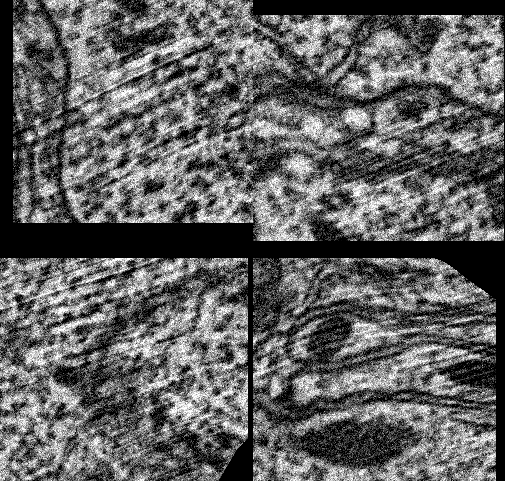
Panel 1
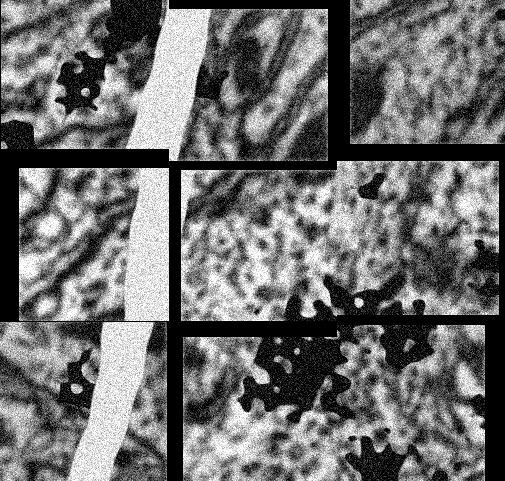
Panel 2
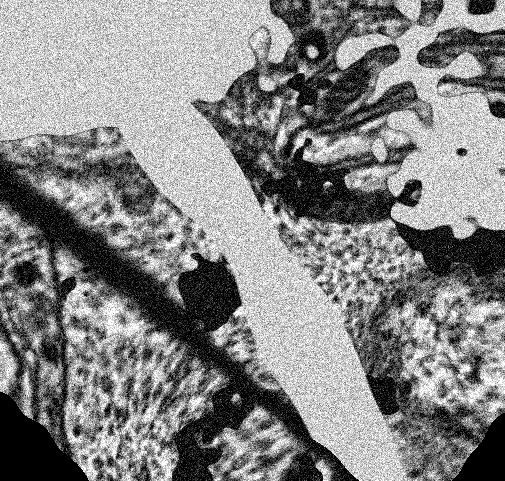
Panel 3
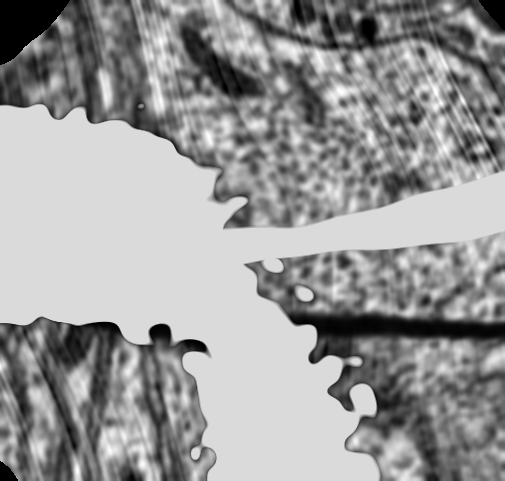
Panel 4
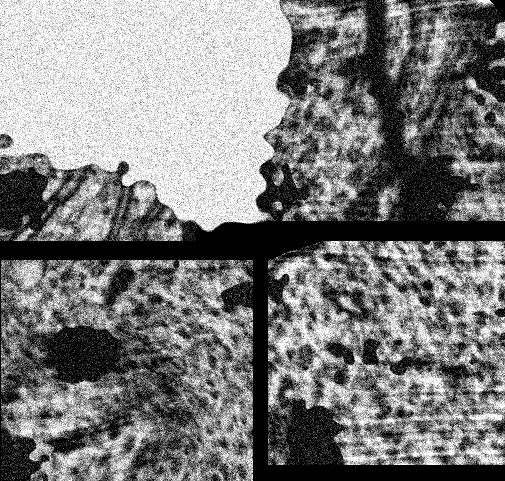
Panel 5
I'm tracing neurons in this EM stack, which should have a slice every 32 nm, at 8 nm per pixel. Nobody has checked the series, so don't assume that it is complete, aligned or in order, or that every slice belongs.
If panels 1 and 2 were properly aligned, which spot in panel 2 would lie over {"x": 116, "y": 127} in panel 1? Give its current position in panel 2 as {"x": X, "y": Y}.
{"x": 259, "y": 468}

